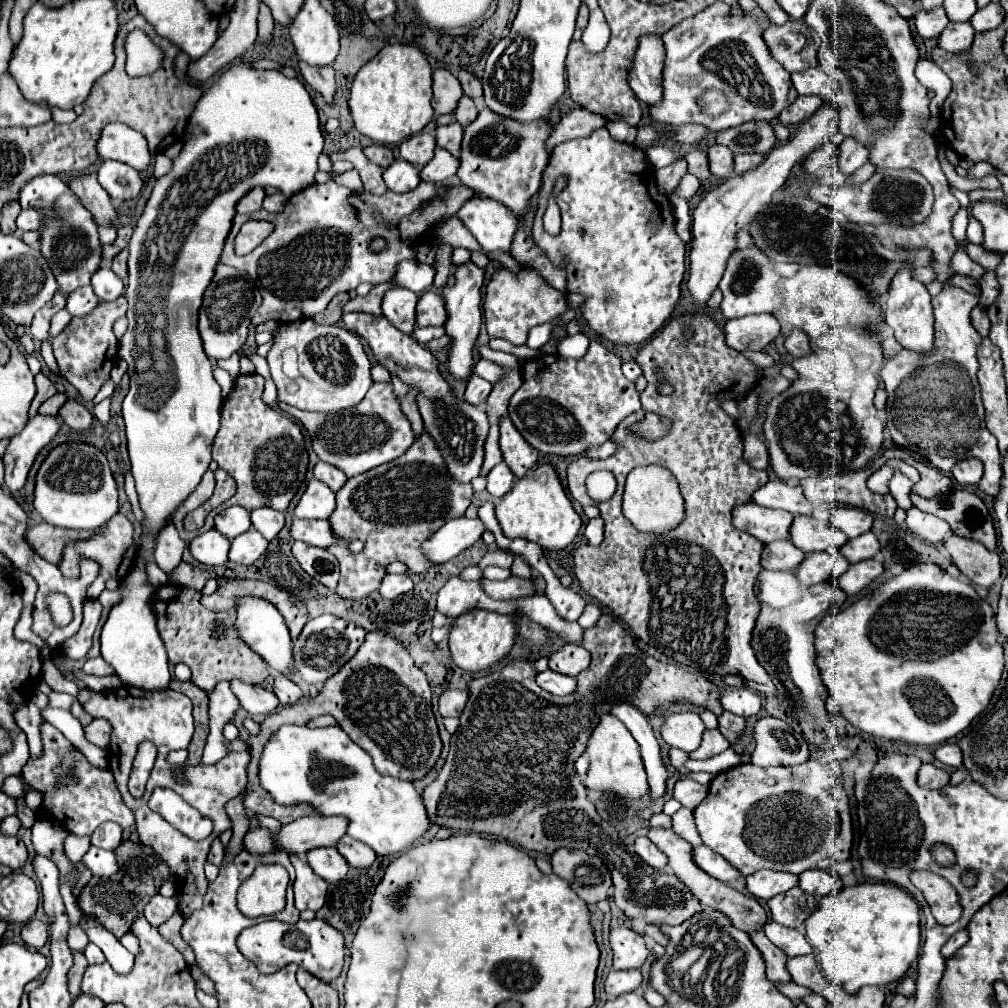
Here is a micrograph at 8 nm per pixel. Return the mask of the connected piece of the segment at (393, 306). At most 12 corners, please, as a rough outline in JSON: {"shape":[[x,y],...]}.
{"shape":[[393,288],[383,316],[405,334],[415,330],[417,294]]}

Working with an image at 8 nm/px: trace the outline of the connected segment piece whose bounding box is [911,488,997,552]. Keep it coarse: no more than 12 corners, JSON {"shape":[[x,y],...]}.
{"shape":[[977,494],[911,496],[953,534],[997,550],[993,518]]}

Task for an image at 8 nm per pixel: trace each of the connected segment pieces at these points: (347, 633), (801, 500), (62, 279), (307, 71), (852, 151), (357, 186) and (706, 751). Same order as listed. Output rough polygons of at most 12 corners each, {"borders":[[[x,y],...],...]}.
{"borders":[[[309,618],[293,646],[305,684],[323,684],[359,650],[365,630]],[[769,480],[753,494],[765,508],[811,516],[801,486]],[[59,176],[19,204],[45,216],[41,254],[59,290],[87,286],[103,248],[93,214]],[[299,62],[305,82],[333,104],[335,70]],[[845,138],[837,170],[853,174],[869,158],[869,150]],[[356,169],[335,176],[333,181],[355,192],[364,189]],[[705,730],[689,758],[705,760],[729,748],[719,730]]]}

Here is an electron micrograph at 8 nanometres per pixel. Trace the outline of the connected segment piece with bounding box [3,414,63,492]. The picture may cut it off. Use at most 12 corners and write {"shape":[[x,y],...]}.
{"shape":[[37,414],[3,456],[11,492],[23,488],[39,450],[63,420]]}

